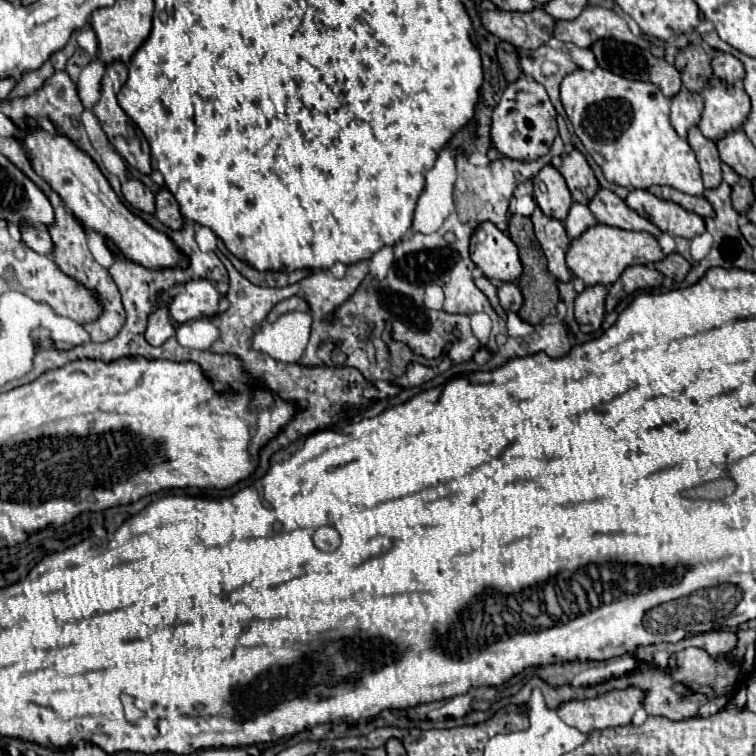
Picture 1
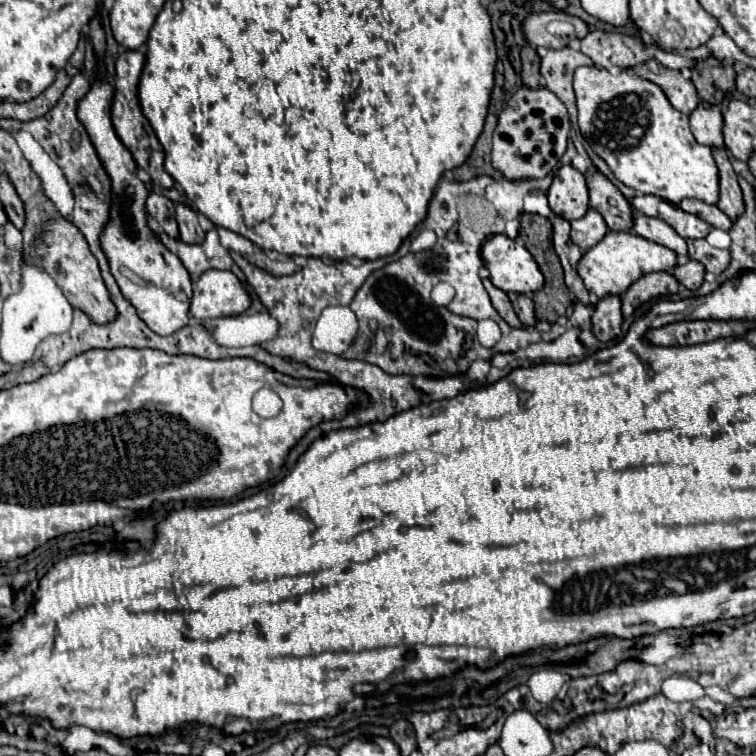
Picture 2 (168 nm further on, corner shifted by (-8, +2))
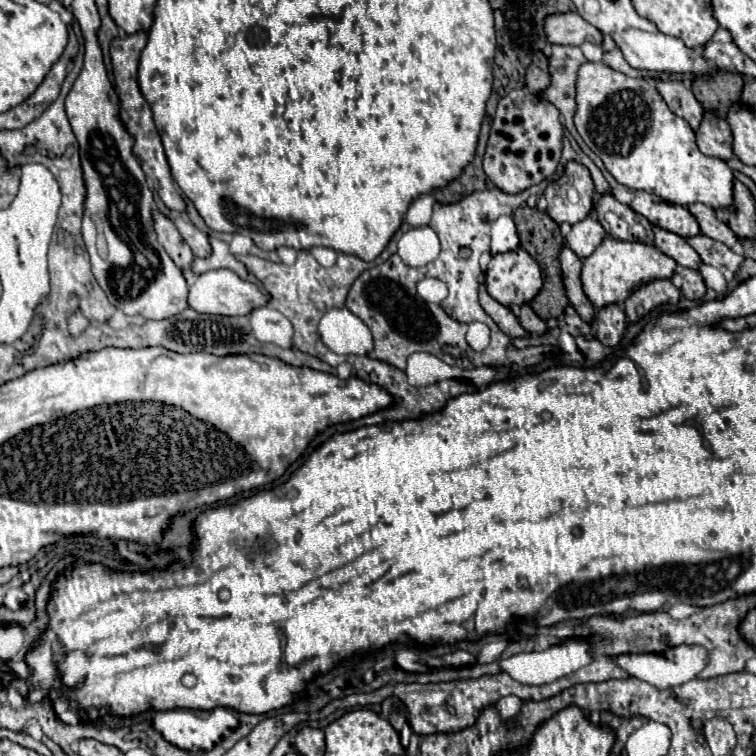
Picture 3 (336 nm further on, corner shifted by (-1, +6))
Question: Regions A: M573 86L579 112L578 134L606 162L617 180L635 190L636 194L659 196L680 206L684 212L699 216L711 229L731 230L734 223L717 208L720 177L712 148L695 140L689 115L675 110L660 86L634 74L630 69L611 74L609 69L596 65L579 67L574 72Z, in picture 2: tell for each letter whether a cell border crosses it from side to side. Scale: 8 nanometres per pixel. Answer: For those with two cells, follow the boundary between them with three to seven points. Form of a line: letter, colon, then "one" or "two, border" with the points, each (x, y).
A: two, border (677, 204), (684, 198), (695, 198), (716, 205)

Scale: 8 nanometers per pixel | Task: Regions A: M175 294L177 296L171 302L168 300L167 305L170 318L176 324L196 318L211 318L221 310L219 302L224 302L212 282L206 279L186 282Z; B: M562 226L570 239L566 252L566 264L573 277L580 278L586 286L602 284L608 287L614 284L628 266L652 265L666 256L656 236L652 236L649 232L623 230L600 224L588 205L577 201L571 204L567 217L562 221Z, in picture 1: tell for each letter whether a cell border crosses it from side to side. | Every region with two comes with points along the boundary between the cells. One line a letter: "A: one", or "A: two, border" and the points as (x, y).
A: one
B: two, border (598, 223), (591, 225), (578, 236), (570, 239)

